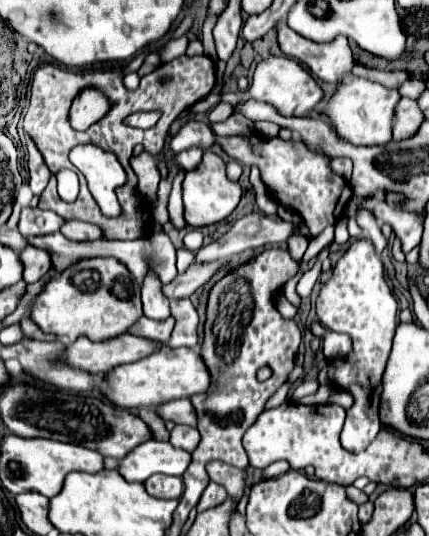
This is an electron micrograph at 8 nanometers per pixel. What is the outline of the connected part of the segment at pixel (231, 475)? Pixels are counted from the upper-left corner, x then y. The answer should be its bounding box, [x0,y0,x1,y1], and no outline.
[208,460,246,498]

